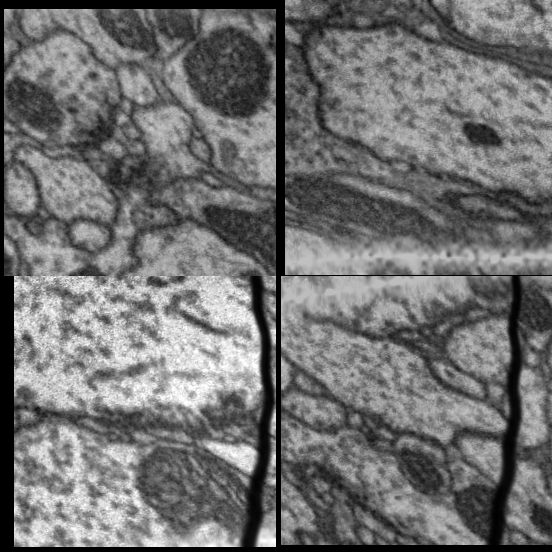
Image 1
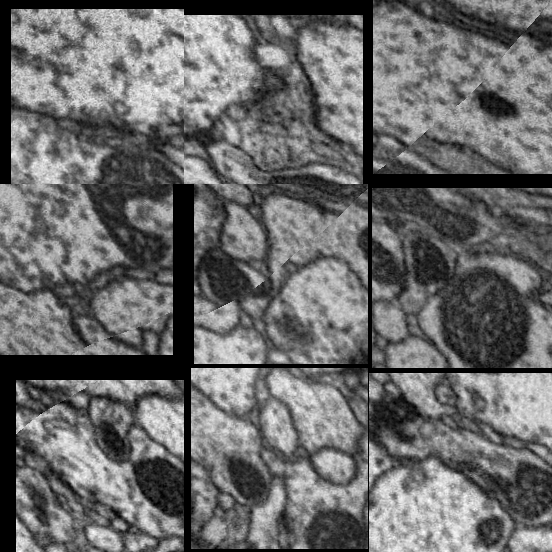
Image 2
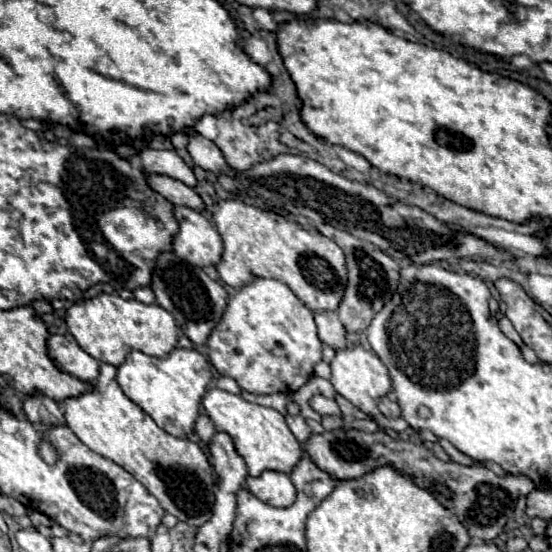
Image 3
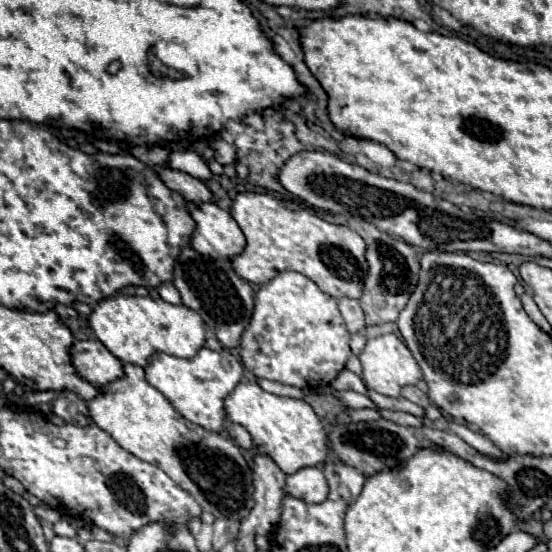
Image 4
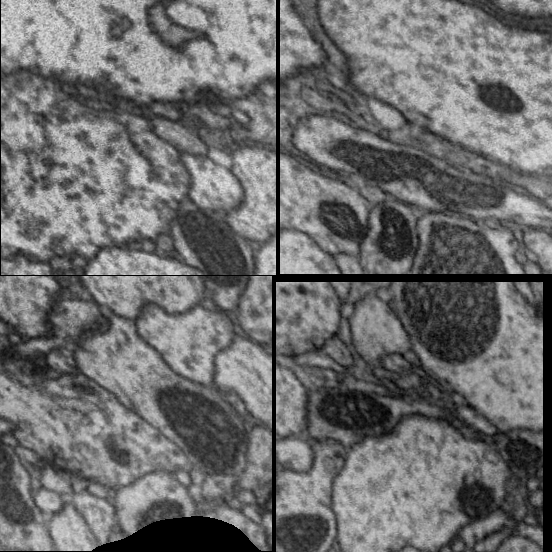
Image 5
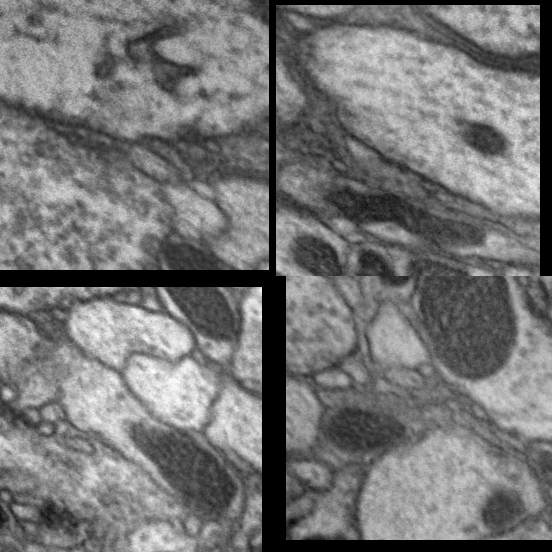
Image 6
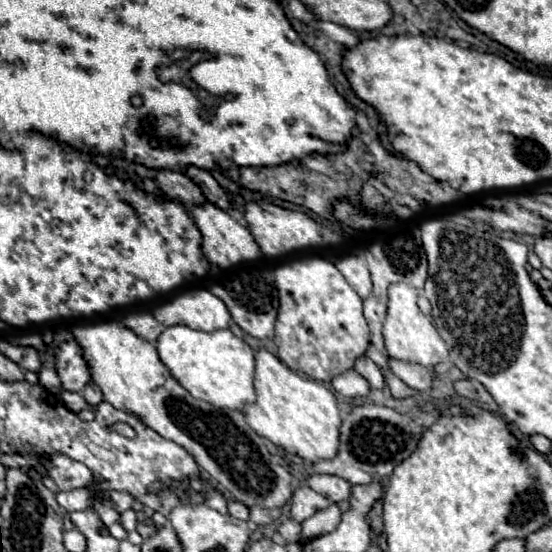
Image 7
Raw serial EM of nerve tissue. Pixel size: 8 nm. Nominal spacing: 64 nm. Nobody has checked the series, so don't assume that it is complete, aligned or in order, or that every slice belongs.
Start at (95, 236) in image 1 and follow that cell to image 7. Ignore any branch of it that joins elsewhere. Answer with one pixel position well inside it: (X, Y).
(336, 490)

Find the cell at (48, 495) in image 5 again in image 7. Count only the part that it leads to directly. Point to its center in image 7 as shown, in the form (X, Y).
(73, 541)

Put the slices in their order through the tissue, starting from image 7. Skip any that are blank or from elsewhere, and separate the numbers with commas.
7, 6, 5, 4, 3, 2, 1

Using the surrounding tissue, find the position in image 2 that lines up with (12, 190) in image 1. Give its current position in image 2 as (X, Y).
(266, 417)

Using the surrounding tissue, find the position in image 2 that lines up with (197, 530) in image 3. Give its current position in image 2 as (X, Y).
(253, 507)

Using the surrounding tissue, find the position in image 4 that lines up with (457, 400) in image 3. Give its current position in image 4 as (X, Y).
(489, 388)

